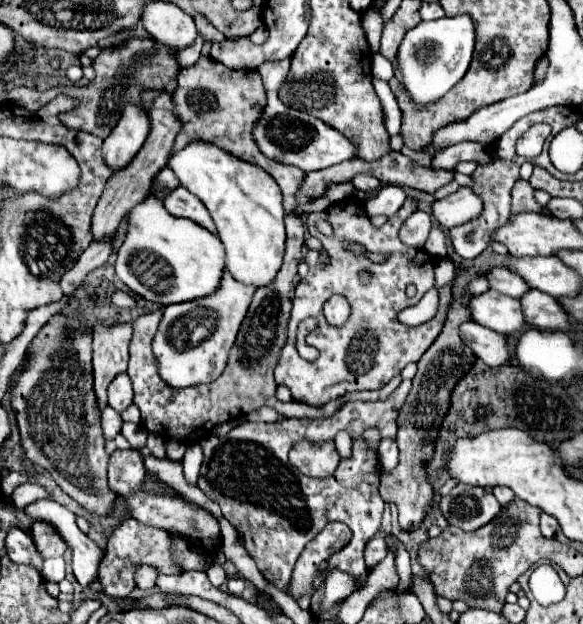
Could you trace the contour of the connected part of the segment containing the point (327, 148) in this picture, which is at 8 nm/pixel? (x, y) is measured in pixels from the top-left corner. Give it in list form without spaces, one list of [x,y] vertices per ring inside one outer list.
[[[291,57],[280,60],[280,62],[266,62],[258,68],[258,72],[264,80],[264,86],[266,86],[266,94],[268,94],[266,108],[262,110],[262,116],[258,118],[258,122],[254,124],[254,130],[252,130],[258,148],[264,152],[264,156],[284,162],[284,164],[294,164],[302,172],[322,170],[322,168],[334,166],[338,162],[350,160],[354,156],[354,146],[350,144],[350,140],[346,136],[342,136],[338,130],[334,130],[332,126],[324,124],[322,120],[314,118],[310,114],[288,108],[278,98],[278,88],[286,81],[290,63]]]

